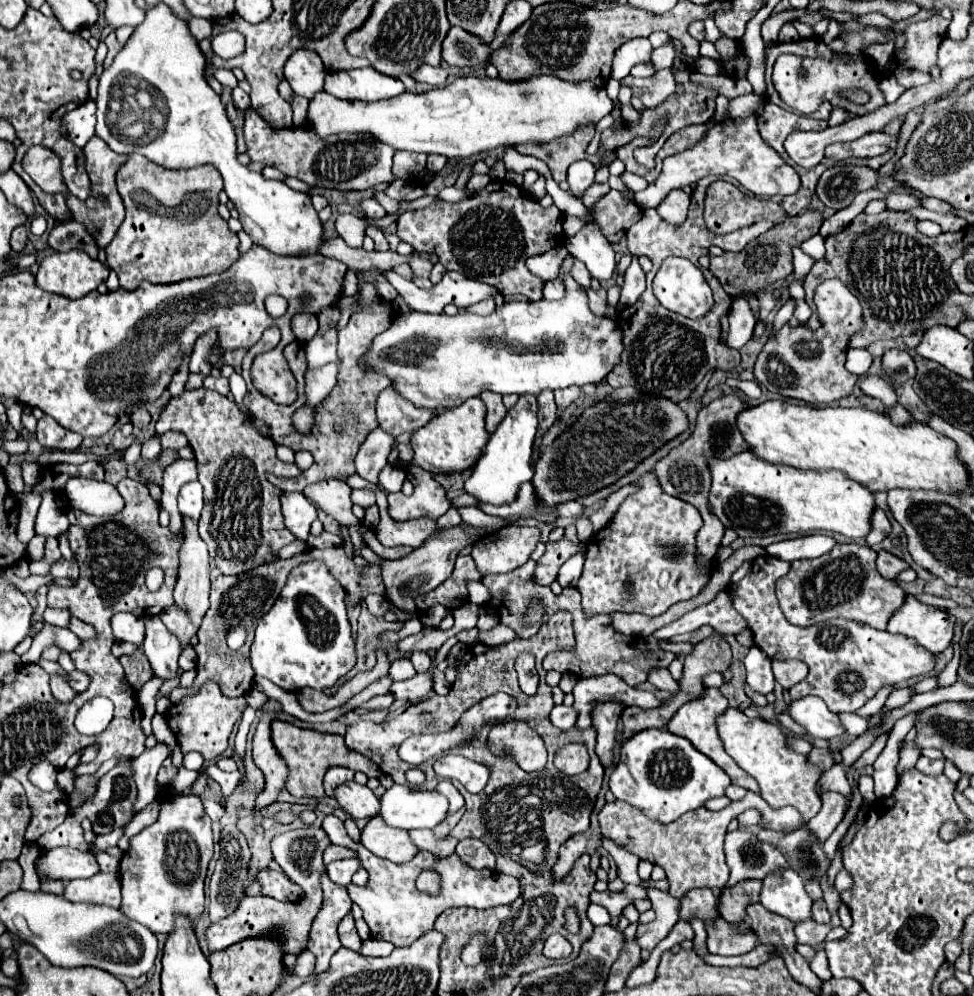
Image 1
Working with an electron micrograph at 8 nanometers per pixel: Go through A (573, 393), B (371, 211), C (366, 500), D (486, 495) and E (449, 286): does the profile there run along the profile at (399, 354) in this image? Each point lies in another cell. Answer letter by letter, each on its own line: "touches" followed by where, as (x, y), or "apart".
A: touches (568, 386)
B: apart
C: apart
D: touches (529, 393)
E: touches (427, 312)

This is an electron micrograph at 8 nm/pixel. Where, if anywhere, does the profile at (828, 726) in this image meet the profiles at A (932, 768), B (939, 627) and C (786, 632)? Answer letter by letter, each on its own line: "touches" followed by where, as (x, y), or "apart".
A: apart
B: apart
C: touches (818, 697)

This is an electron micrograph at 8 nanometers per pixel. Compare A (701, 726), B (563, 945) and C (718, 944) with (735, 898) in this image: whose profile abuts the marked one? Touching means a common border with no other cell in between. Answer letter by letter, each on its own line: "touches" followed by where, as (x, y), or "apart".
A: apart
B: apart
C: touches (724, 919)

